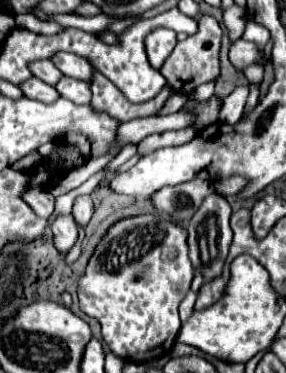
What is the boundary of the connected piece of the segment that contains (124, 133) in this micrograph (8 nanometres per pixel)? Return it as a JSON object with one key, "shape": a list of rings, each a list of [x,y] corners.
{"shape":[[[177,112],[170,115],[154,115],[154,117],[140,117],[128,123],[122,123],[118,129],[118,141],[126,143],[140,143],[146,135],[162,133],[162,131],[178,130],[190,127],[194,122],[191,113]]]}

